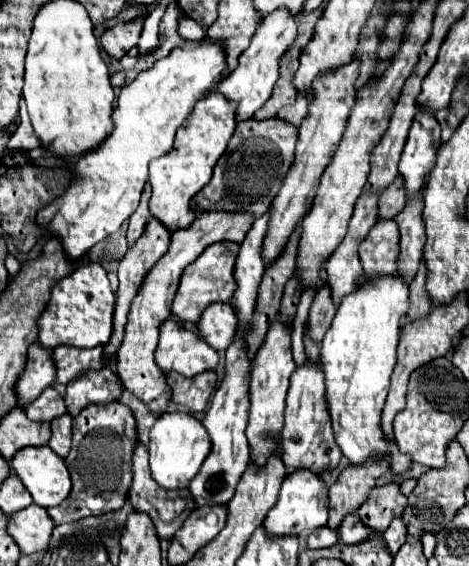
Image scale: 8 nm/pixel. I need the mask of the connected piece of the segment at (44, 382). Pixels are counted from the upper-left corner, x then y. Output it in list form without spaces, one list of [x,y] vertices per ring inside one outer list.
[[[34,342],[28,348],[28,360],[24,366],[24,372],[18,376],[16,382],[16,398],[18,408],[26,408],[38,394],[42,394],[44,388],[48,388],[56,378],[56,366],[52,362],[52,350],[42,348],[38,342]]]

